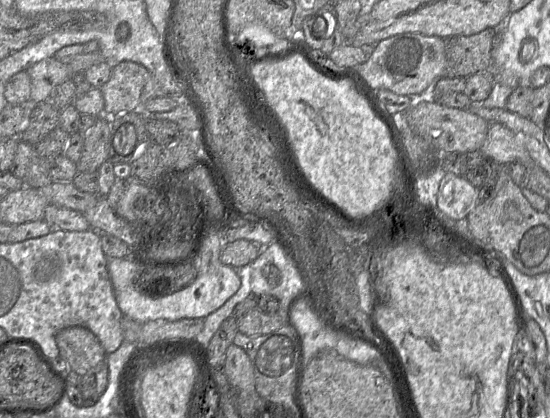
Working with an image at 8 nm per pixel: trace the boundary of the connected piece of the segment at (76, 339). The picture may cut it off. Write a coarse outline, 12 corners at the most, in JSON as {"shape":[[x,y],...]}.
{"shape":[[87,328],[56,334],[69,370],[96,374],[105,350]]}

